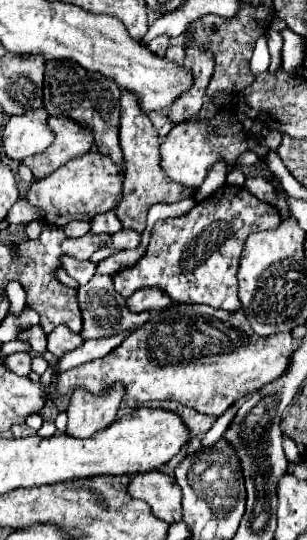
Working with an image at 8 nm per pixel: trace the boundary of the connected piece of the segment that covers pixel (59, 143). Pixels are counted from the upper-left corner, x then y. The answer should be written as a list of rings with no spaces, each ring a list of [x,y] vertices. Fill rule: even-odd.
[[[48,118],[48,128],[54,132],[54,142],[34,158],[22,160],[32,172],[36,180],[46,178],[56,168],[66,164],[70,158],[86,154],[94,146],[94,138],[90,130],[70,122],[68,118]]]

